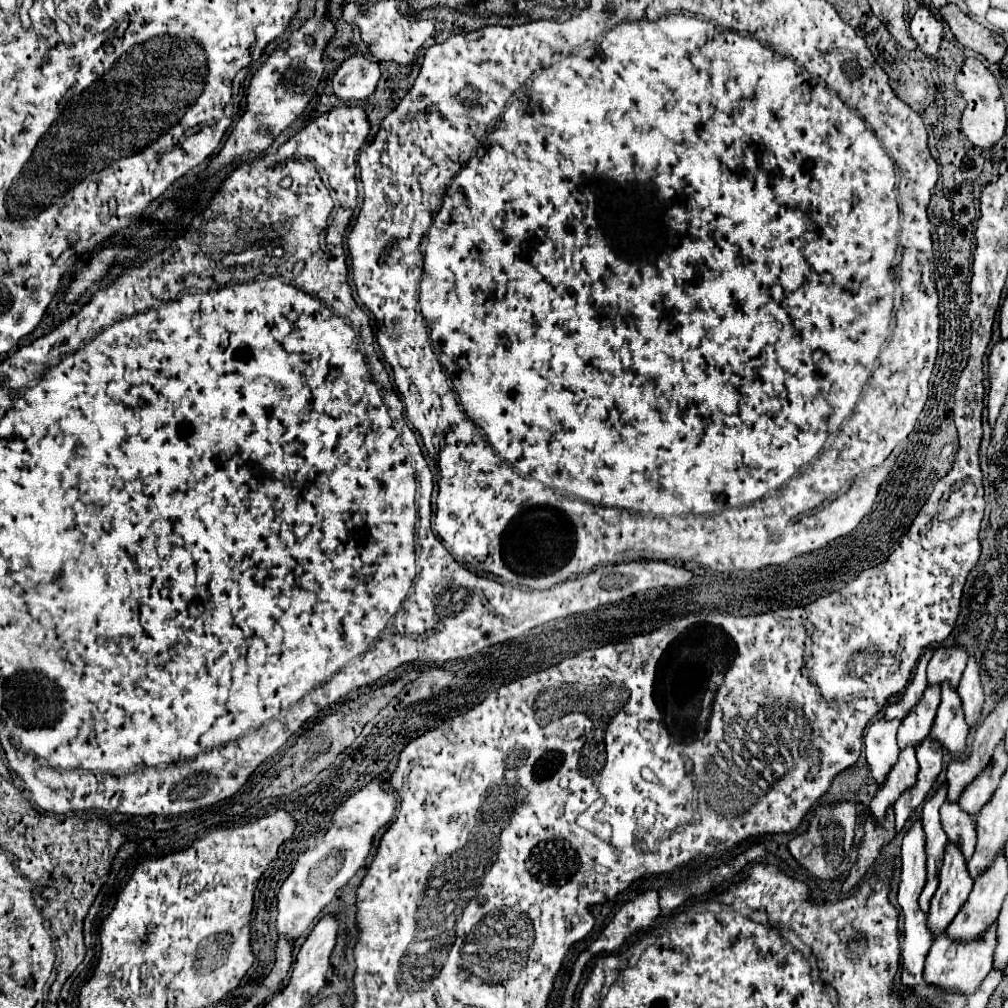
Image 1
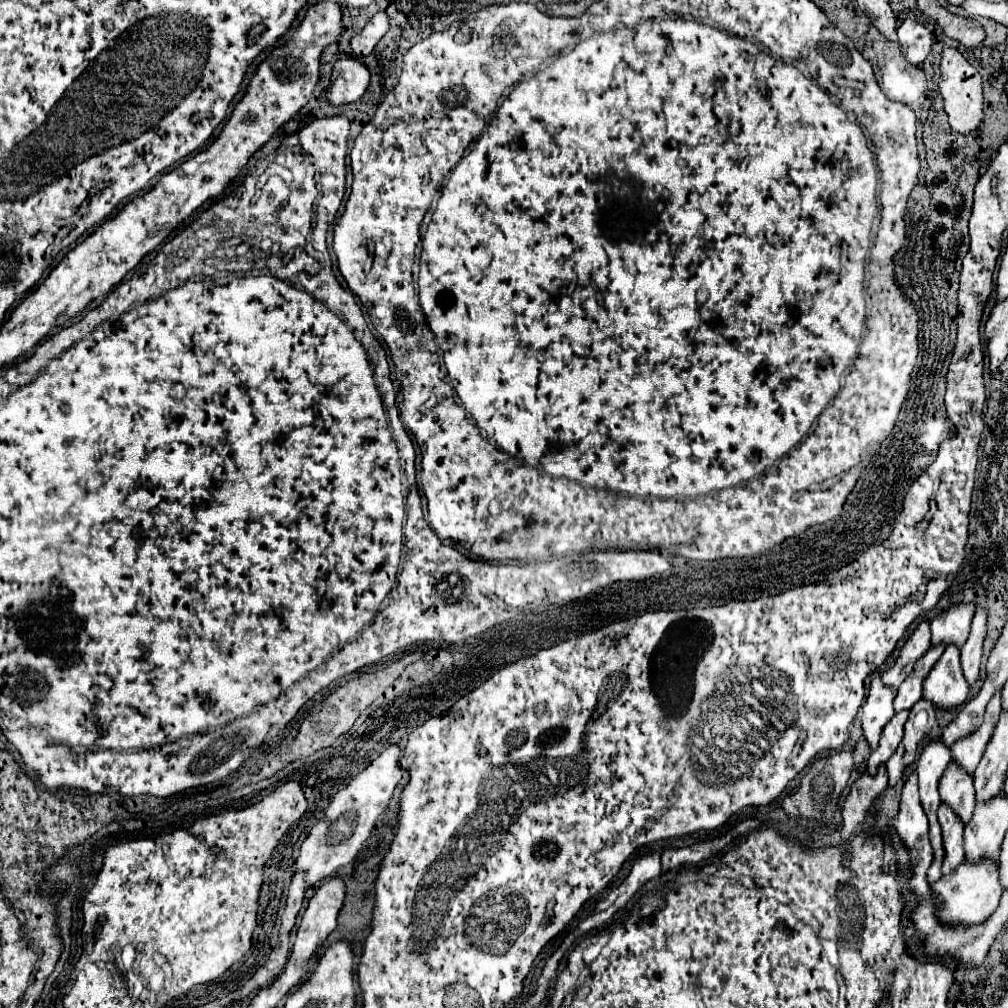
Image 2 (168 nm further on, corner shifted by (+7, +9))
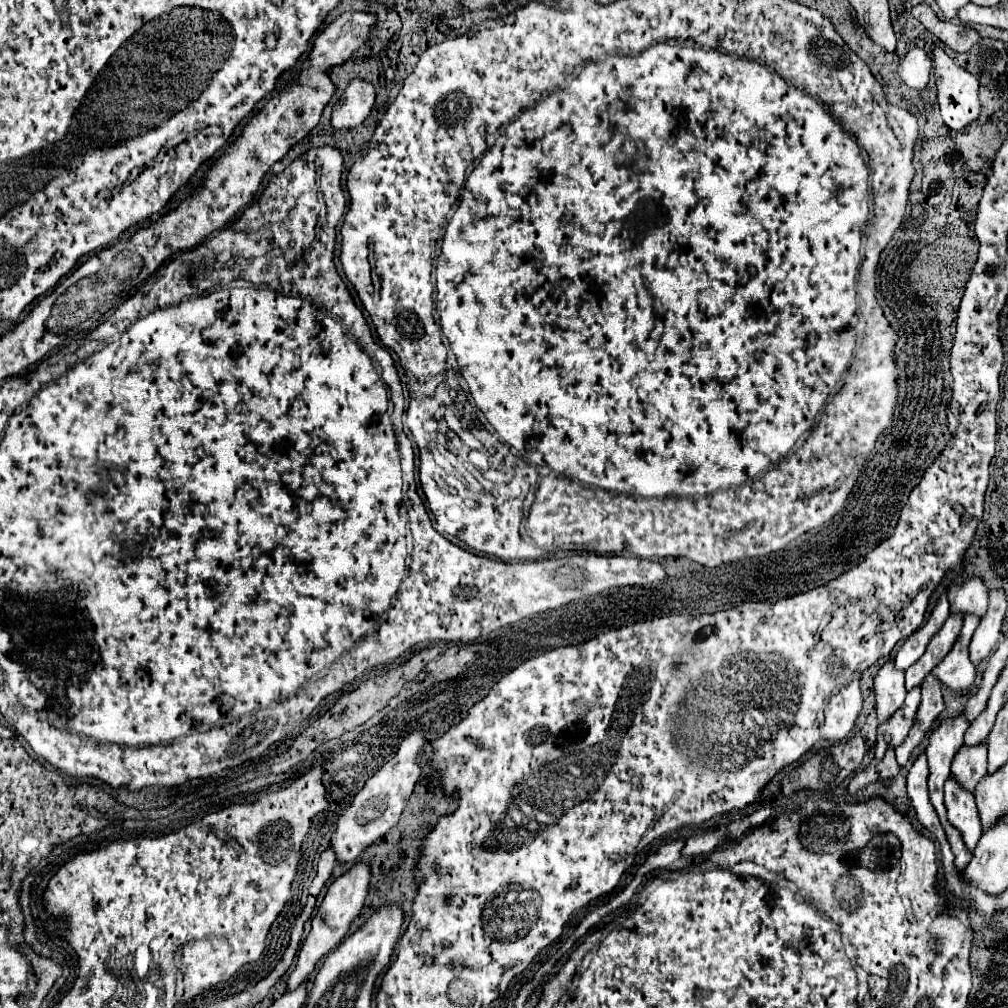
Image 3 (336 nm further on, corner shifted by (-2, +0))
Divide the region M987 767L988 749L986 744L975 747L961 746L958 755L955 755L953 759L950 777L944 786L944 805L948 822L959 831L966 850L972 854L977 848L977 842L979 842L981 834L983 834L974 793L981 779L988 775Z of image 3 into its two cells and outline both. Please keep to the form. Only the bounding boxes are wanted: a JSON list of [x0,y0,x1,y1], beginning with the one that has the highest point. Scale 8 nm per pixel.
[[951,746,988,793],[944,776,983,854]]

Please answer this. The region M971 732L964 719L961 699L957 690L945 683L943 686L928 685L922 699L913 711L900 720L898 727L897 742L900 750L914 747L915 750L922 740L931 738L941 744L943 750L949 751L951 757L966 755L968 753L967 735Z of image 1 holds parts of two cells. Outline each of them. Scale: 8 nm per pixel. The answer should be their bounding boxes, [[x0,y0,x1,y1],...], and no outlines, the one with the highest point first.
[[928,683,970,757],[897,685,940,750]]

